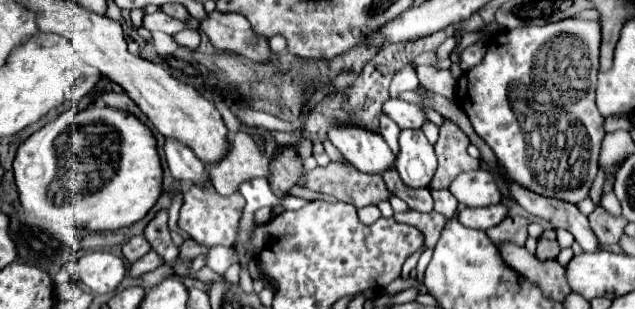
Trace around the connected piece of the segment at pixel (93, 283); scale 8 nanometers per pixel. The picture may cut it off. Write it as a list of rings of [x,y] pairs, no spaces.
[[[90,251],[77,261],[76,279],[84,281],[94,293],[114,293],[126,277],[126,263],[108,251]]]

